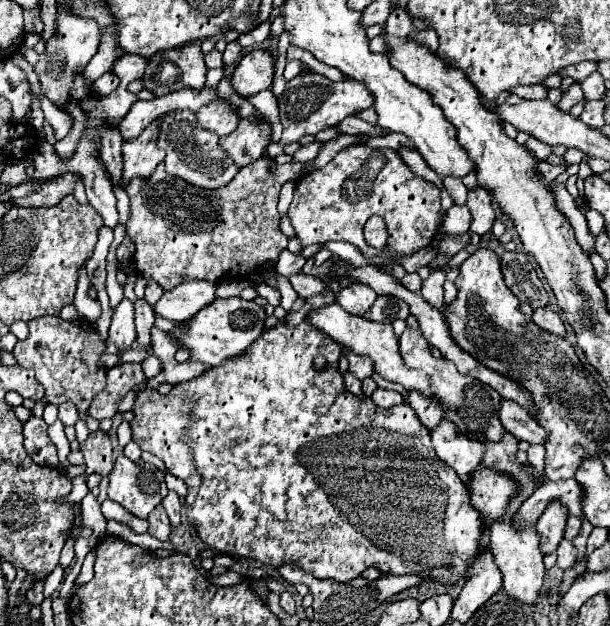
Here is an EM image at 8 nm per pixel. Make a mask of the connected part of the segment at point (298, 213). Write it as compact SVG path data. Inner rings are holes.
M351 145L339 151L325 167L303 175L295 183L295 195L289 207L289 219L303 247L315 243L327 243L327 241L349 241L367 257L389 257L389 259L409 257L415 255L419 249L429 247L443 223L439 187L415 175L395 149L383 151L383 149L371 149L367 145ZM371 215L385 217L385 225L389 231L389 241L385 251L371 247L363 237L363 227Z

